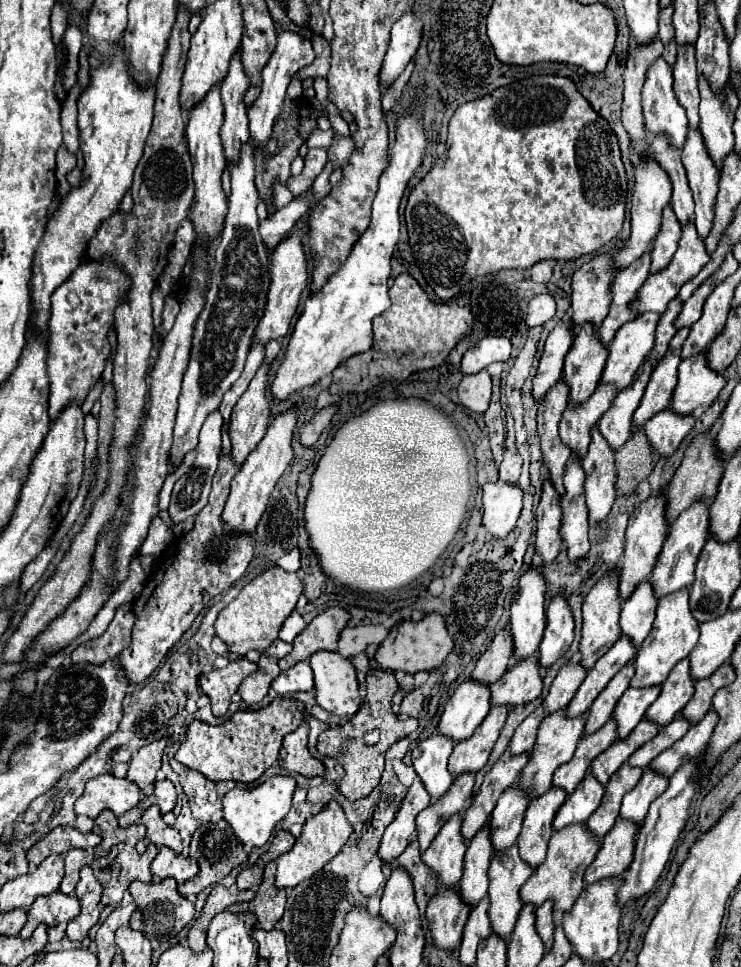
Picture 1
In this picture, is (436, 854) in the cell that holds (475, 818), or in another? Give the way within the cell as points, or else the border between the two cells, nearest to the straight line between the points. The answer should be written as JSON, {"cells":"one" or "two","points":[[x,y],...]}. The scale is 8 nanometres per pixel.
{"cells":"two","points":[[462,816],[463,820],[461,825],[461,833],[462,836],[465,838],[465,841],[467,842]]}

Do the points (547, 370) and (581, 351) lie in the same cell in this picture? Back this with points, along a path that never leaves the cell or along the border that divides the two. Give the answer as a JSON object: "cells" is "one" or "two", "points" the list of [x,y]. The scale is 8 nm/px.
{"cells":"two","points":[[561,382],[561,377],[563,377],[564,360],[566,354],[568,354],[570,348],[572,347],[575,338],[575,332]]}

